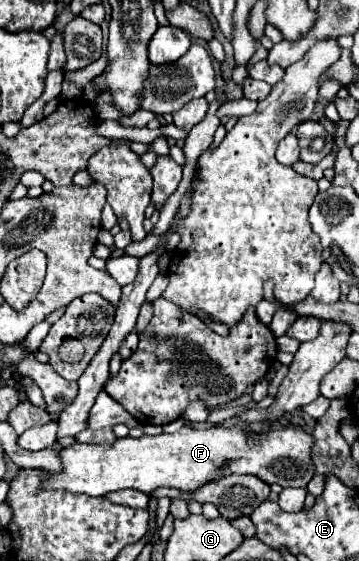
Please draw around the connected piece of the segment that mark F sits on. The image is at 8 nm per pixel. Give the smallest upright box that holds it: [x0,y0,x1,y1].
[43,427,315,497]

